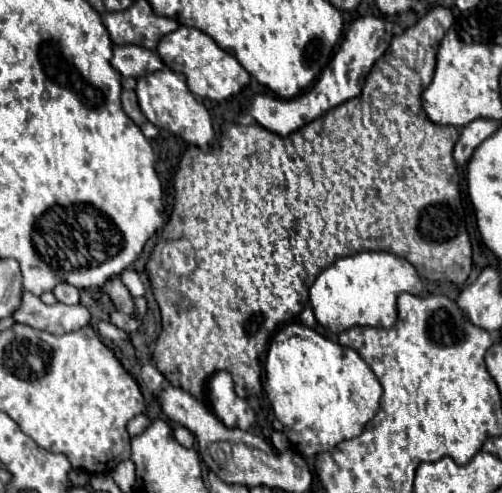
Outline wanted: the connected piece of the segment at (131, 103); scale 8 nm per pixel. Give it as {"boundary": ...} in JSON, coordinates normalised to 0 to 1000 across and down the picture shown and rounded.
{"boundary":[[[245,185],[245,189],[241,189],[241,205],[245,205],[245,225],[249,225],[273,254],[293,249],[289,233],[281,229],[281,221],[277,221],[277,213],[273,213],[273,193],[269,193],[269,185]]]}

